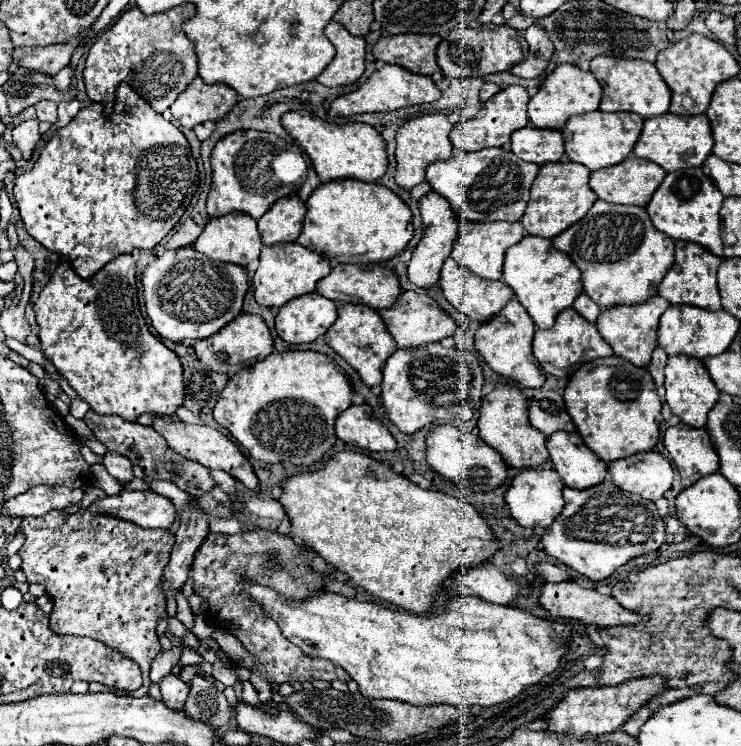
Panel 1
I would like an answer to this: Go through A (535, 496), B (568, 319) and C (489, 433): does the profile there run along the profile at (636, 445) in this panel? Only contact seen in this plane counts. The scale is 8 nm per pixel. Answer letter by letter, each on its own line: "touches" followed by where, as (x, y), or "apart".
A: apart
B: touches (589, 362)
C: apart

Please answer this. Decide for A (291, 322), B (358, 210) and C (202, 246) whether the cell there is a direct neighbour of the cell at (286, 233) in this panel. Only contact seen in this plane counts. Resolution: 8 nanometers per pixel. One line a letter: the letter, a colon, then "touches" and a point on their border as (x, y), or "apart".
A: apart
B: touches (302, 221)
C: touches (260, 233)

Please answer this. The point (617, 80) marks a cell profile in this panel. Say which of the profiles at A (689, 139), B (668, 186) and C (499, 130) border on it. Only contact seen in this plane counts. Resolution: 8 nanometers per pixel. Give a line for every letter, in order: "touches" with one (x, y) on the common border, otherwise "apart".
A: touches (656, 116)
B: apart
C: apart

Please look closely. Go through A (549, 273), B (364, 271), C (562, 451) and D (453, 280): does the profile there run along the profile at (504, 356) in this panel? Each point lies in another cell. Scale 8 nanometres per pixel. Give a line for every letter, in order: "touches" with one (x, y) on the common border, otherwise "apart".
A: touches (527, 312)
B: apart
C: apart
D: touches (498, 312)

